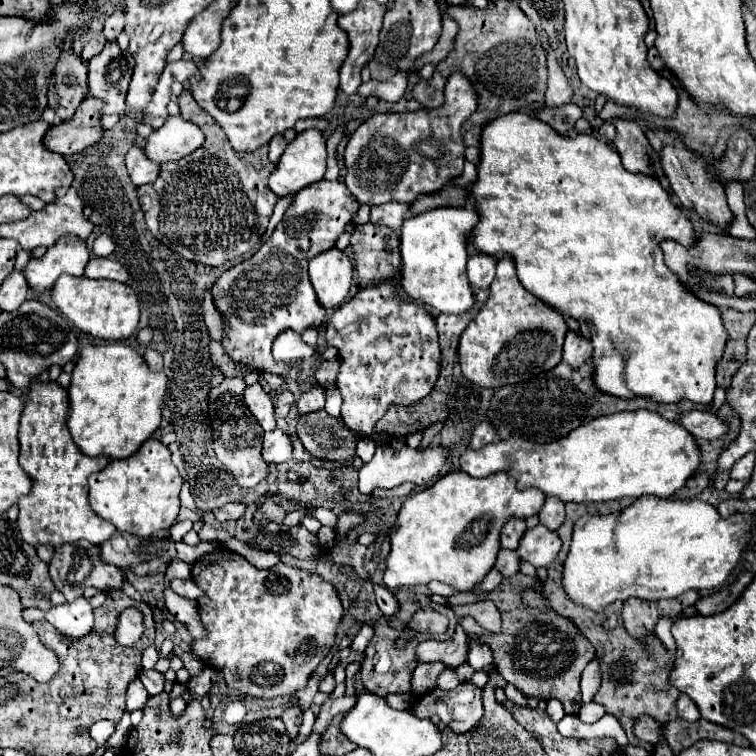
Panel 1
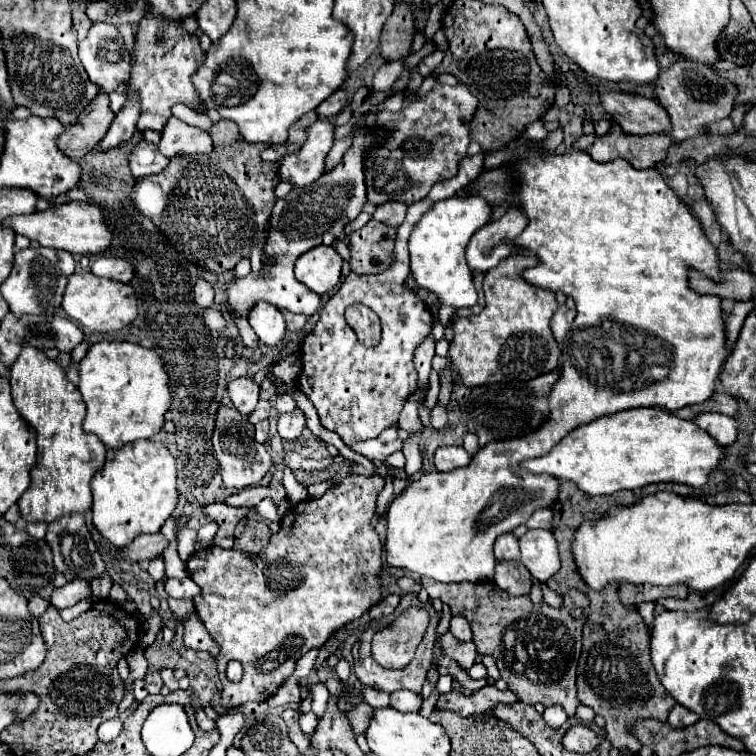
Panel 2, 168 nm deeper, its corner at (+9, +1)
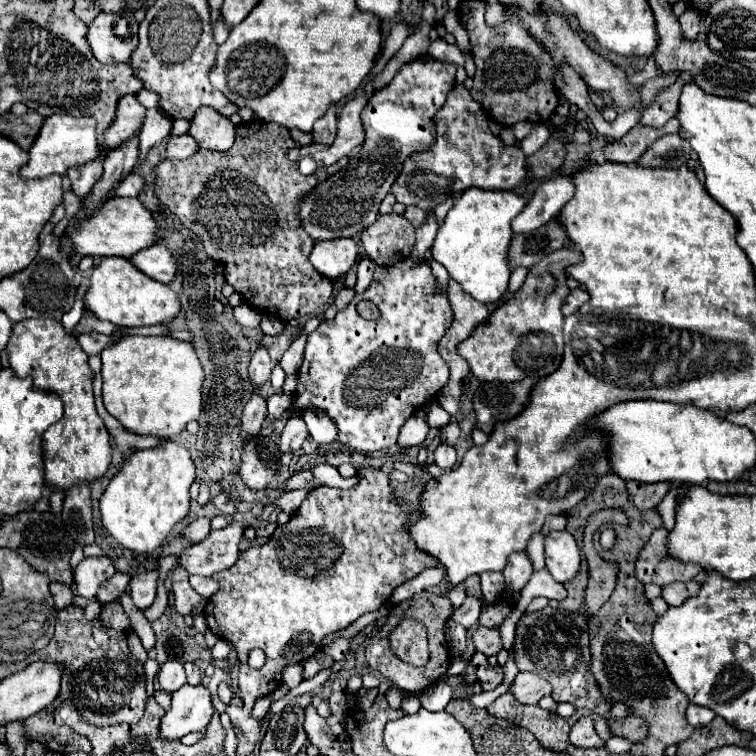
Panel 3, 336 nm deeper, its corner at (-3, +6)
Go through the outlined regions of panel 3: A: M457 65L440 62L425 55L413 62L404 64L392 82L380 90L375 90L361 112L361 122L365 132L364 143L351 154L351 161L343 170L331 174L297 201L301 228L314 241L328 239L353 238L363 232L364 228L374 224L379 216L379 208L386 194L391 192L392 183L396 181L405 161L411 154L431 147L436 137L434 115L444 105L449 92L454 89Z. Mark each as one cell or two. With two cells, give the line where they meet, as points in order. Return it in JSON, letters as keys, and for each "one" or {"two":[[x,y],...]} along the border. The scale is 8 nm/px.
{"A":"one"}

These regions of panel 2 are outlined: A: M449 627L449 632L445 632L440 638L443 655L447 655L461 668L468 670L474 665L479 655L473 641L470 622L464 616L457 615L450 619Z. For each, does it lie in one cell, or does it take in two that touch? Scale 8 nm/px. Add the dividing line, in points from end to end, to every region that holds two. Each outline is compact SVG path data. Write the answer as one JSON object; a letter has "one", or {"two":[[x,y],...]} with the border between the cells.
{"A":{"two":[[448,632],[460,640],[472,640]]}}

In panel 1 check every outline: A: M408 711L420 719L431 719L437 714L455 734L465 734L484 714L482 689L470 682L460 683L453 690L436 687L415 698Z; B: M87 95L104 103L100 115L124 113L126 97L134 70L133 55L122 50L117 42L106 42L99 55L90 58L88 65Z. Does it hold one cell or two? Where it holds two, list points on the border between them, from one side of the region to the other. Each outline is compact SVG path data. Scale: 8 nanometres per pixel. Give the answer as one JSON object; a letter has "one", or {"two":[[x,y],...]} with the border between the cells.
{"A":"one","B":"one"}

